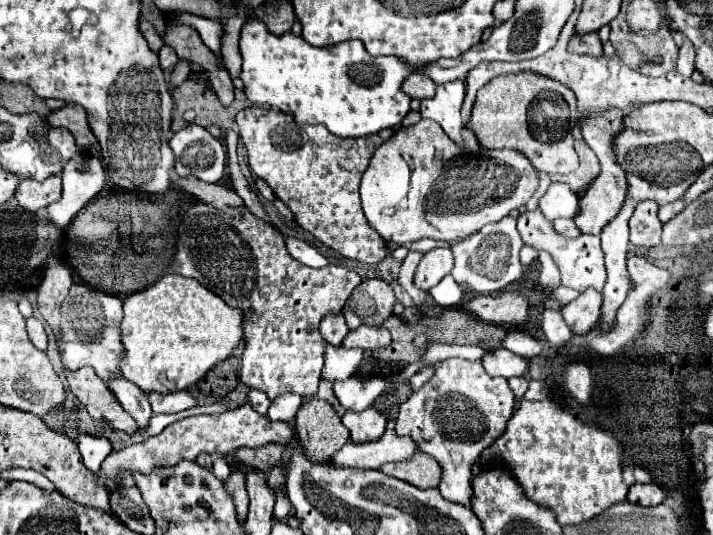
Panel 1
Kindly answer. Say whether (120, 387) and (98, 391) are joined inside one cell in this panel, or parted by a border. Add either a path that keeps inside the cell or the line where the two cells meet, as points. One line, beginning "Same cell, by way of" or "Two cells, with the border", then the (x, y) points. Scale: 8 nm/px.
Two cells, with the border (107, 382), (111, 393), (115, 395), (121, 407), (135, 418), (136, 424), (140, 428)

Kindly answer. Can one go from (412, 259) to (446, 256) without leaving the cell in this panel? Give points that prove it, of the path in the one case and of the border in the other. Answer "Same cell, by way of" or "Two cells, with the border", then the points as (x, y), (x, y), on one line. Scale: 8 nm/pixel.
Two cells, with the border (424, 254), (421, 257), (421, 262), (419, 263), (417, 270), (415, 271), (414, 284), (419, 289), (422, 289), (425, 293)

